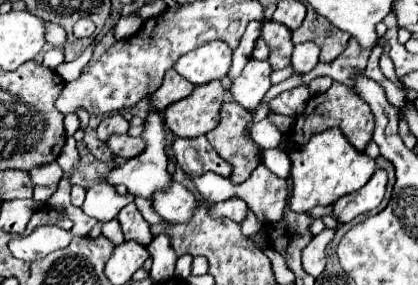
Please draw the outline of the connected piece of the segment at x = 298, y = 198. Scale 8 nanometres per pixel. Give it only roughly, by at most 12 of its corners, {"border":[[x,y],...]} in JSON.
{"border":[[340,129],[290,151],[290,209],[362,189],[376,171]]}

